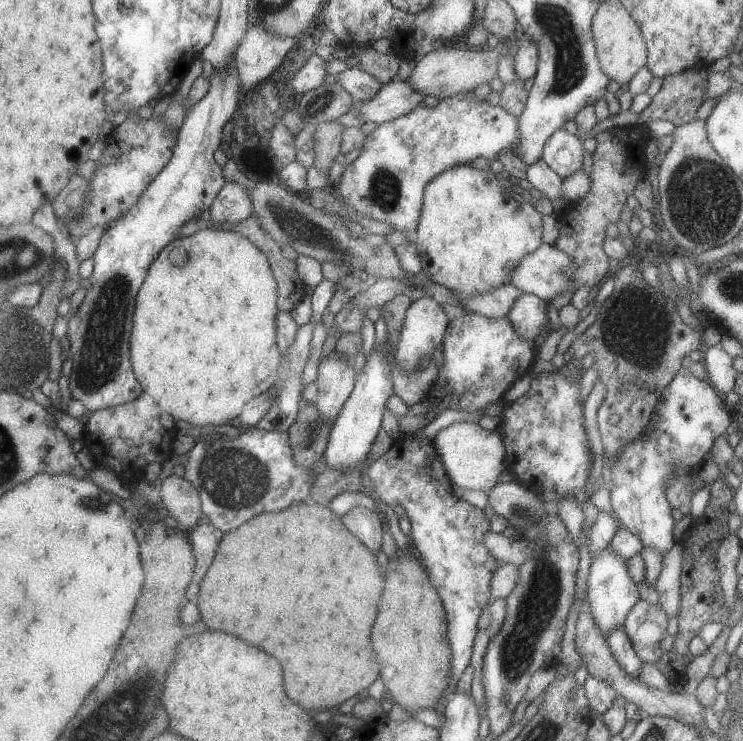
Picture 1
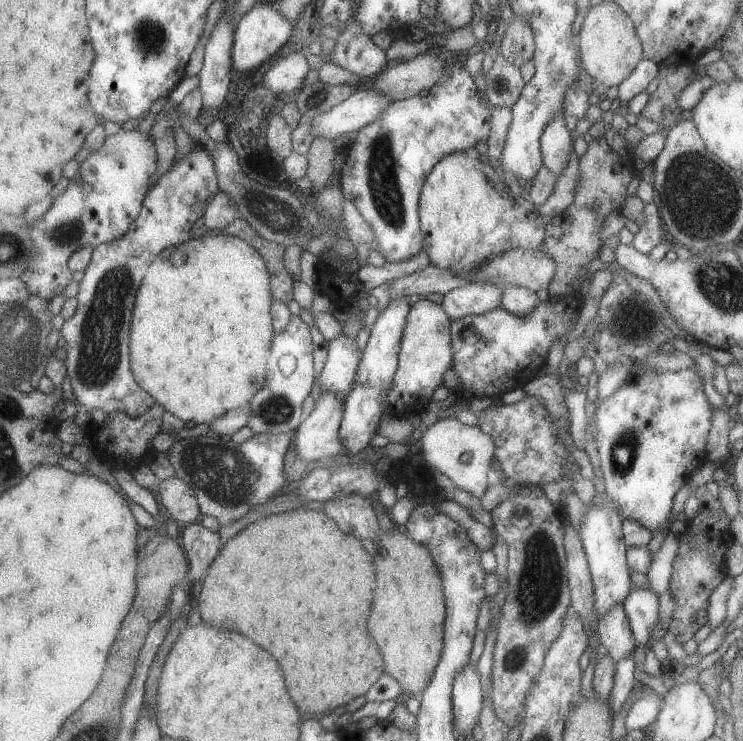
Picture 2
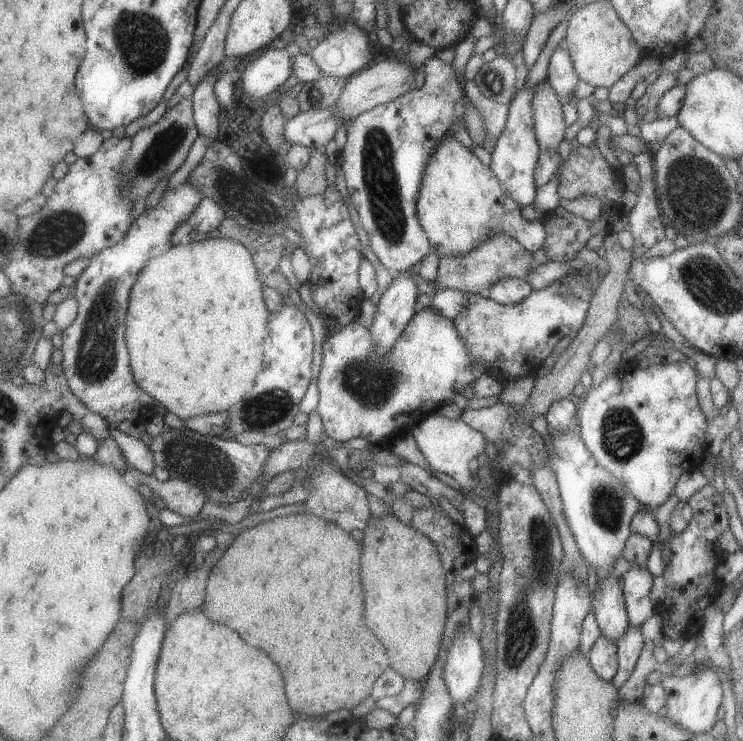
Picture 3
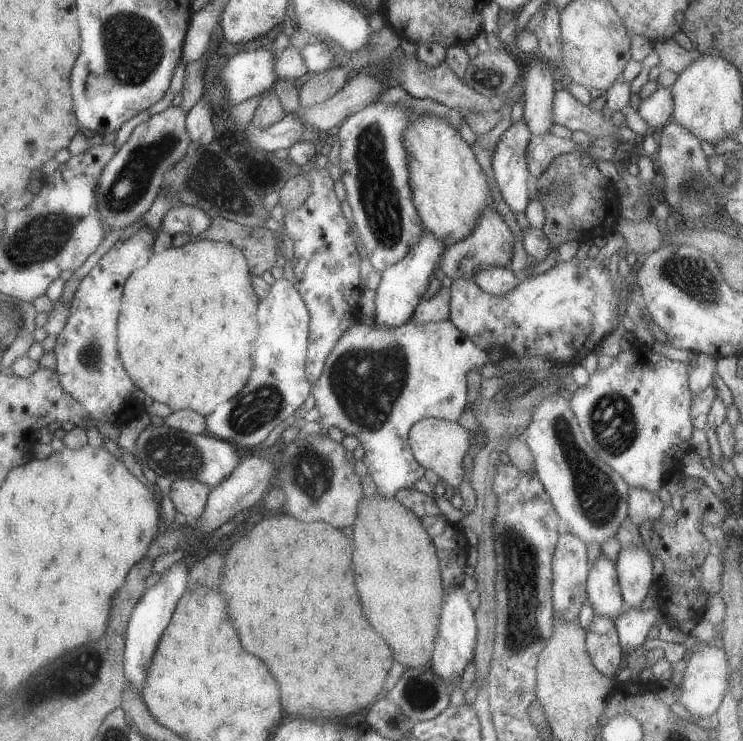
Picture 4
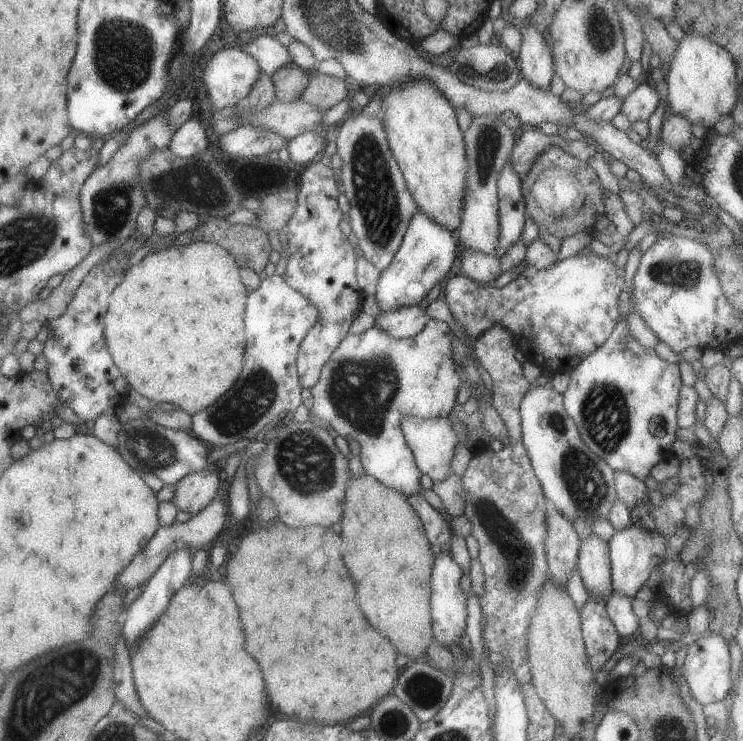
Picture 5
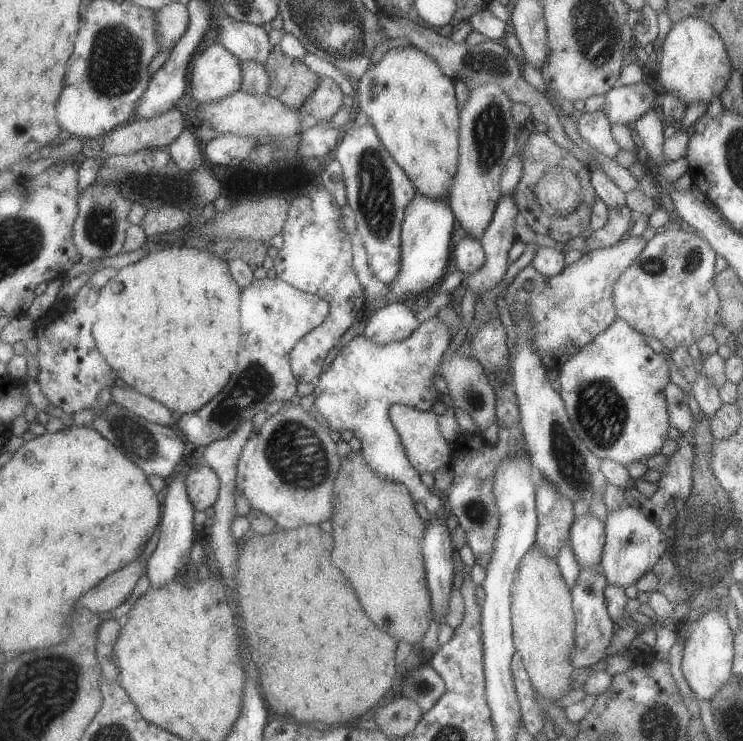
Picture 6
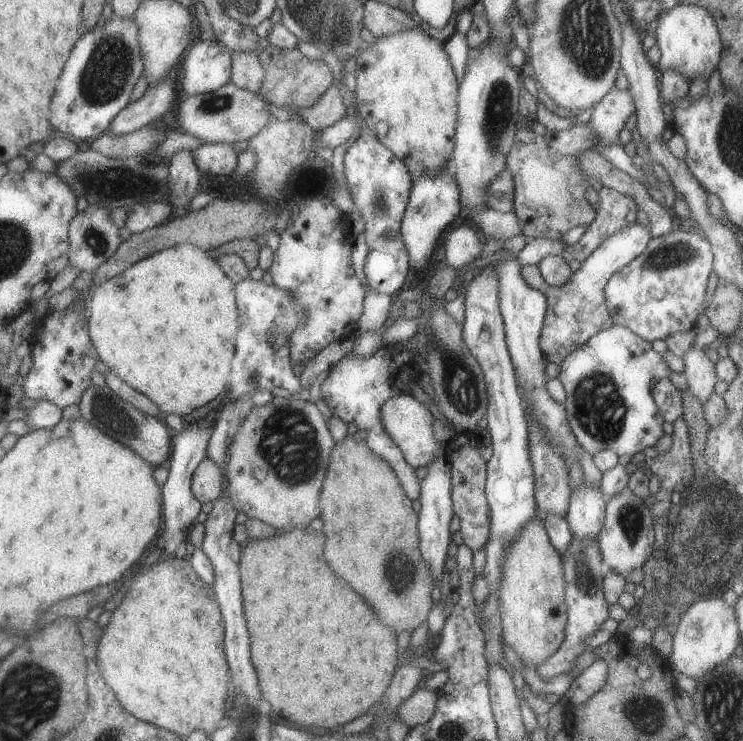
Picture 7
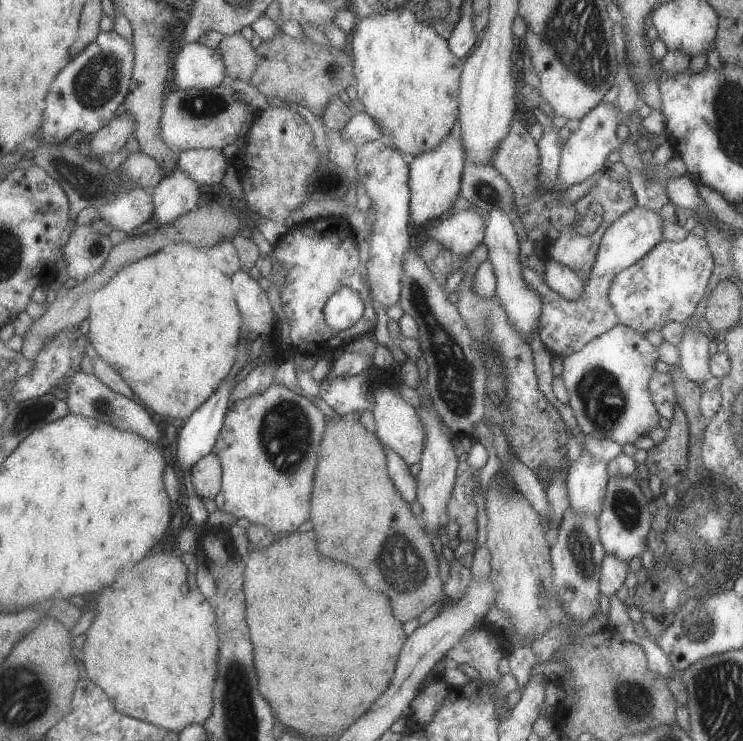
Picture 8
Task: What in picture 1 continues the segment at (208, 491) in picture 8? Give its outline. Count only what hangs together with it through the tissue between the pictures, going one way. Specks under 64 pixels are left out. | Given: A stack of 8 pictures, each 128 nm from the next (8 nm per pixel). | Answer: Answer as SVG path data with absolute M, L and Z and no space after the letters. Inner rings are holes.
M165 474L158 482L164 506L184 530L191 530L200 524L200 492L189 480L176 474Z

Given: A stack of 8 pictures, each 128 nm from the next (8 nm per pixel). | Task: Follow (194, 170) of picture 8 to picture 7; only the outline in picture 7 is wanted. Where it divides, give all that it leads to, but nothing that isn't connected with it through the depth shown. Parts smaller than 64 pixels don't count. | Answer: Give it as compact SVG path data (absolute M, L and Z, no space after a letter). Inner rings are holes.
M202 144L191 154L198 171L212 177L231 176L238 165L238 155L230 144Z

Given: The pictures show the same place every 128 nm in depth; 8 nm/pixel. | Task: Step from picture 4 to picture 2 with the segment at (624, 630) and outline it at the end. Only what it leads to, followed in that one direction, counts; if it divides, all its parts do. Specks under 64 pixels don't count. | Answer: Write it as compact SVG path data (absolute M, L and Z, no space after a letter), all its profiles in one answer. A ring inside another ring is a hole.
M629 653L624 659L615 664L615 684L609 697L613 720L622 711L622 705L628 700L628 696L636 683L634 672L636 672L634 653Z

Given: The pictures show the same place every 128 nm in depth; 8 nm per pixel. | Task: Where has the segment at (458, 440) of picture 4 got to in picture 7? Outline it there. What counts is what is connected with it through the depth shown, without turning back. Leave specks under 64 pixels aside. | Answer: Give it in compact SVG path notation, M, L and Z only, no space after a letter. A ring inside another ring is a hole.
M402 394L386 400L381 407L380 417L386 435L400 448L404 459L414 469L420 466L427 467L438 455L446 456L448 446L442 447L436 441L432 426L433 415L428 406L418 402L412 395Z

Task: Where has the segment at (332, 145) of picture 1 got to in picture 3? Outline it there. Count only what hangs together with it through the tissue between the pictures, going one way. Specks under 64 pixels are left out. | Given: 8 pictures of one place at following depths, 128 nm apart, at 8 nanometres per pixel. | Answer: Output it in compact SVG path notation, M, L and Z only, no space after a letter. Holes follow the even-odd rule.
M314 148L311 151L308 164L297 172L293 189L296 200L319 195L326 190L328 183L325 170L326 164L328 164L328 158L326 158L324 150Z

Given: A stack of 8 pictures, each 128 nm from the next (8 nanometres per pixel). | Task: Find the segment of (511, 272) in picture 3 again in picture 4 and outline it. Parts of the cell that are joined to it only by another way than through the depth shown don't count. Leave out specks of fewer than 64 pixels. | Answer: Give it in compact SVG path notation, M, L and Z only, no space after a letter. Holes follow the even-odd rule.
M484 208L478 220L478 226L472 230L472 234L457 242L454 246L449 246L442 254L440 268L448 278L452 280L474 280L474 274L482 268L490 266L511 266L514 254L514 234L504 222L504 219L495 208Z

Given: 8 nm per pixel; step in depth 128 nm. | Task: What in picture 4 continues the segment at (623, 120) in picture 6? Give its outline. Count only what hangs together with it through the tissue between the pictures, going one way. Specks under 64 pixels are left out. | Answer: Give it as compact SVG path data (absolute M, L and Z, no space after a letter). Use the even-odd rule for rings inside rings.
M660 85L652 96L640 100L638 110L651 131L662 129L672 120L674 114L672 88Z

